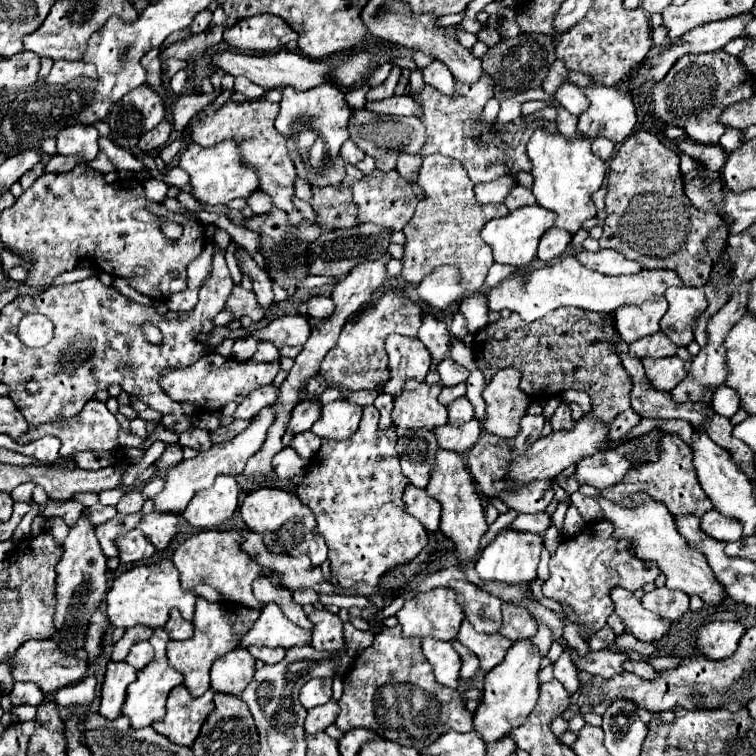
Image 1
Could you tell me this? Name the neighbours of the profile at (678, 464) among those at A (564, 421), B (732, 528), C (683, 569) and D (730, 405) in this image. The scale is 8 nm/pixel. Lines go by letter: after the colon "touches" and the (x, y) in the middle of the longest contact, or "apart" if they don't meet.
A: apart
B: touches (706, 511)
C: touches (637, 502)
D: apart

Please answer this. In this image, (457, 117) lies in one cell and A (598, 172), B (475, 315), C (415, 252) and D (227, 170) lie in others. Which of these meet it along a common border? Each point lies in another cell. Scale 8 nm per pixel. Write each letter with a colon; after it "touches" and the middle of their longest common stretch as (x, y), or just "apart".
A: touches (529, 139)
B: apart
C: touches (445, 155)
D: apart

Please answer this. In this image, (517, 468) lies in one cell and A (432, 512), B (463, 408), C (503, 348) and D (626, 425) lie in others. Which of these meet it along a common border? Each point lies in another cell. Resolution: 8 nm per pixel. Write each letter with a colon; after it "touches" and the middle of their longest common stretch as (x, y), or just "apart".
A: apart
B: apart
C: touches (599, 417)
D: touches (608, 432)

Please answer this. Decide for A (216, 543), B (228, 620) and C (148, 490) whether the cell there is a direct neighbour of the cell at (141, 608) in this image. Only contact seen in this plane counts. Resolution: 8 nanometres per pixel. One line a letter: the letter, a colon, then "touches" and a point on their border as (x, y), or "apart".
A: touches (178, 576)
B: touches (194, 608)
C: apart

